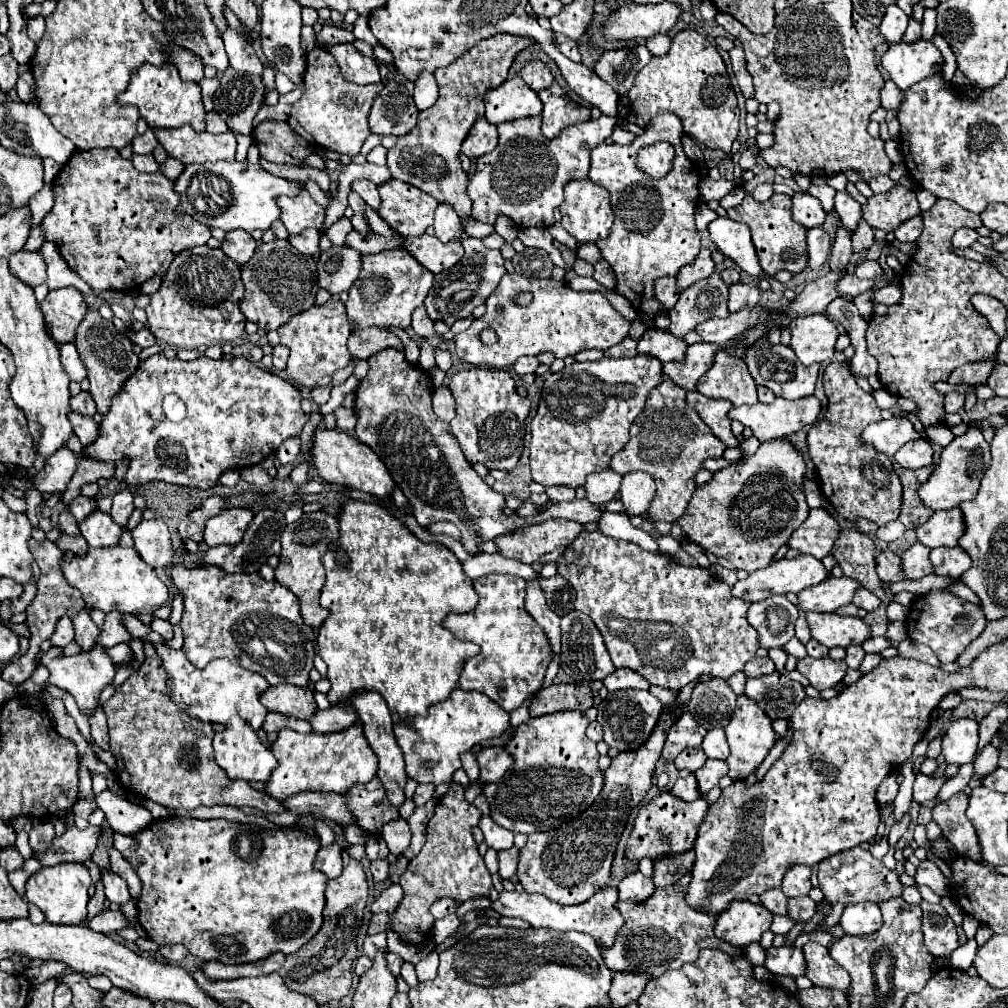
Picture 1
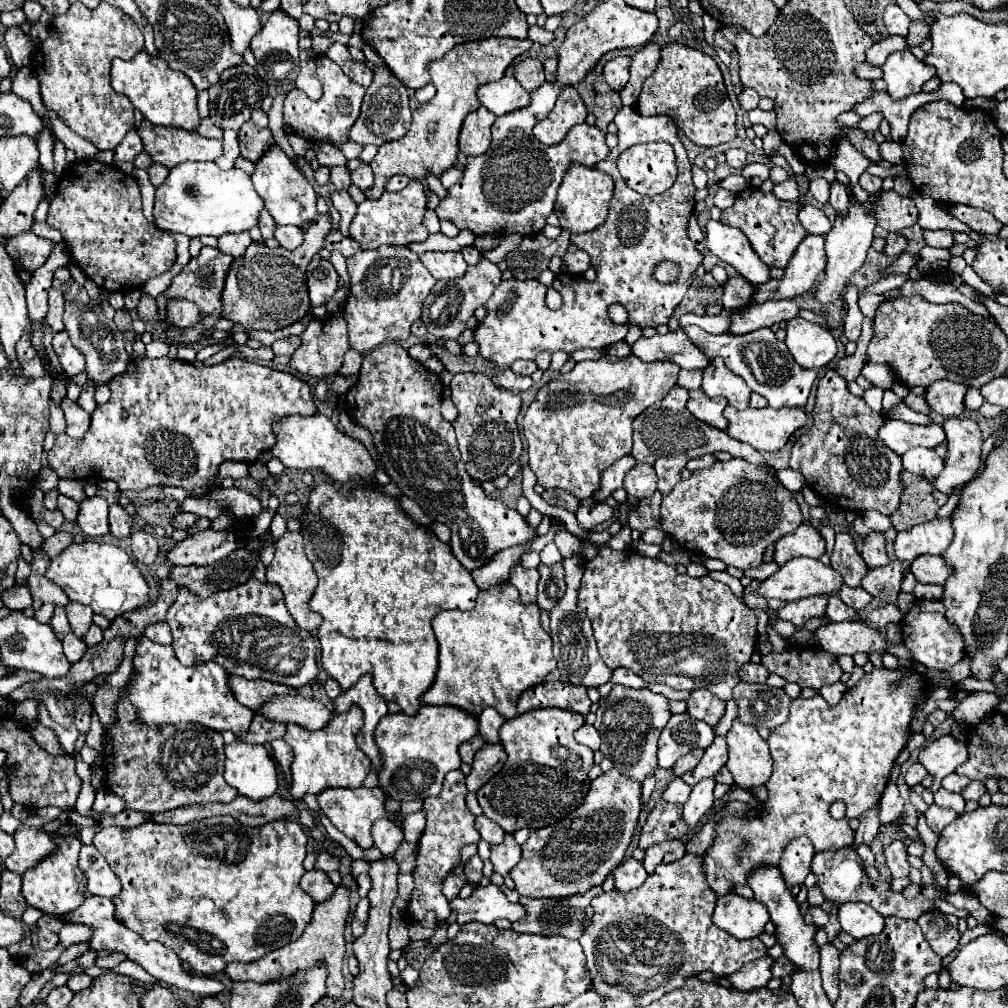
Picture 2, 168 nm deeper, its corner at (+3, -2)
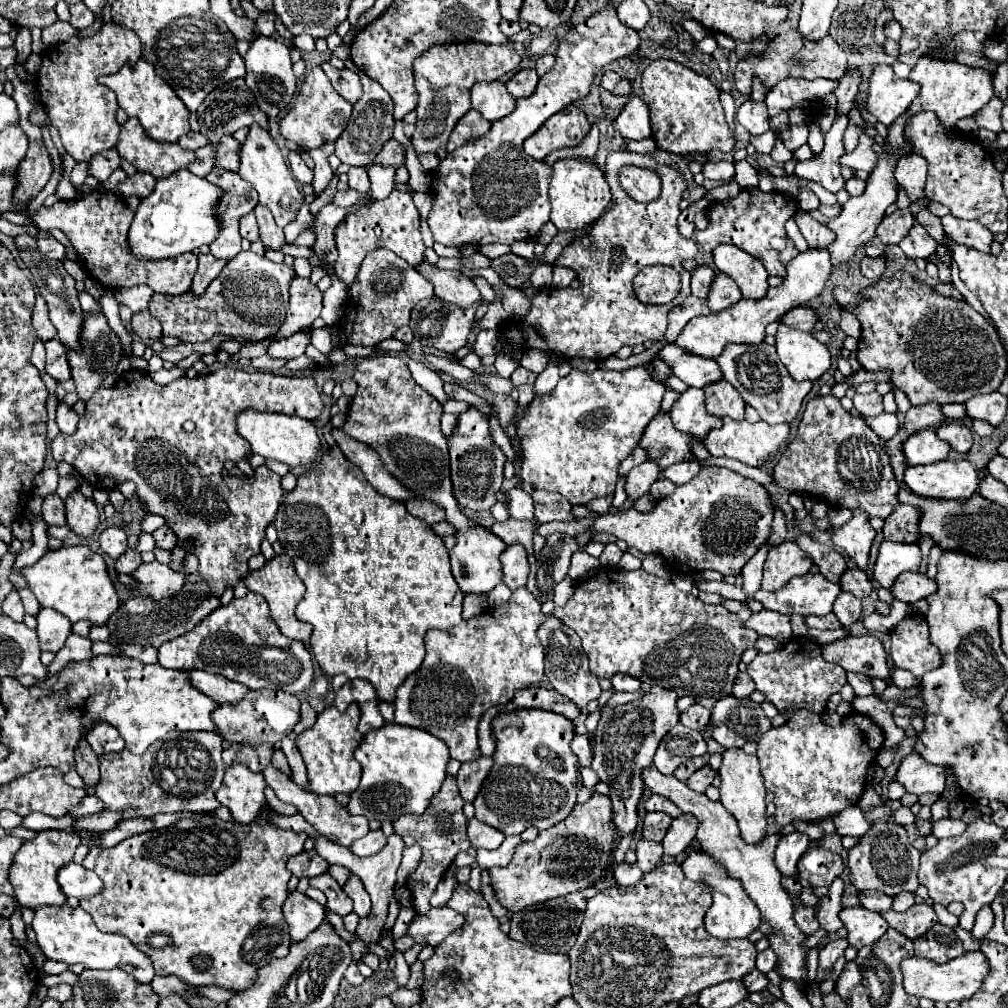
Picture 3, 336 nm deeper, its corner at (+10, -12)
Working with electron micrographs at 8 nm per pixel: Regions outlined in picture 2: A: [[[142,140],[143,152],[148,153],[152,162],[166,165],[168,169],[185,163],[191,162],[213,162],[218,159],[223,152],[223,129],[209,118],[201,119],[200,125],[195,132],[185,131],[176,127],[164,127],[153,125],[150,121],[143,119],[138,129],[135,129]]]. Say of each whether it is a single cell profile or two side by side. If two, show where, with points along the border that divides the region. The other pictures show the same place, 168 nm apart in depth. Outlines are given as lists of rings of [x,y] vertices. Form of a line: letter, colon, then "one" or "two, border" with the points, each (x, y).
A: two, border (195, 131), (198, 135), (220, 139)

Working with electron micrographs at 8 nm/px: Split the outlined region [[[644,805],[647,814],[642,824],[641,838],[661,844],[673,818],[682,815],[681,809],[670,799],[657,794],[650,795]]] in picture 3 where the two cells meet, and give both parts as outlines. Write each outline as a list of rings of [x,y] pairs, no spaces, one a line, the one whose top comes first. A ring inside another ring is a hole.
[[[650,795],[644,805],[647,812],[665,812],[674,818],[682,815],[681,809],[675,803],[661,795]]]
[[[647,812],[644,818],[641,838],[661,844],[674,817],[665,812]]]

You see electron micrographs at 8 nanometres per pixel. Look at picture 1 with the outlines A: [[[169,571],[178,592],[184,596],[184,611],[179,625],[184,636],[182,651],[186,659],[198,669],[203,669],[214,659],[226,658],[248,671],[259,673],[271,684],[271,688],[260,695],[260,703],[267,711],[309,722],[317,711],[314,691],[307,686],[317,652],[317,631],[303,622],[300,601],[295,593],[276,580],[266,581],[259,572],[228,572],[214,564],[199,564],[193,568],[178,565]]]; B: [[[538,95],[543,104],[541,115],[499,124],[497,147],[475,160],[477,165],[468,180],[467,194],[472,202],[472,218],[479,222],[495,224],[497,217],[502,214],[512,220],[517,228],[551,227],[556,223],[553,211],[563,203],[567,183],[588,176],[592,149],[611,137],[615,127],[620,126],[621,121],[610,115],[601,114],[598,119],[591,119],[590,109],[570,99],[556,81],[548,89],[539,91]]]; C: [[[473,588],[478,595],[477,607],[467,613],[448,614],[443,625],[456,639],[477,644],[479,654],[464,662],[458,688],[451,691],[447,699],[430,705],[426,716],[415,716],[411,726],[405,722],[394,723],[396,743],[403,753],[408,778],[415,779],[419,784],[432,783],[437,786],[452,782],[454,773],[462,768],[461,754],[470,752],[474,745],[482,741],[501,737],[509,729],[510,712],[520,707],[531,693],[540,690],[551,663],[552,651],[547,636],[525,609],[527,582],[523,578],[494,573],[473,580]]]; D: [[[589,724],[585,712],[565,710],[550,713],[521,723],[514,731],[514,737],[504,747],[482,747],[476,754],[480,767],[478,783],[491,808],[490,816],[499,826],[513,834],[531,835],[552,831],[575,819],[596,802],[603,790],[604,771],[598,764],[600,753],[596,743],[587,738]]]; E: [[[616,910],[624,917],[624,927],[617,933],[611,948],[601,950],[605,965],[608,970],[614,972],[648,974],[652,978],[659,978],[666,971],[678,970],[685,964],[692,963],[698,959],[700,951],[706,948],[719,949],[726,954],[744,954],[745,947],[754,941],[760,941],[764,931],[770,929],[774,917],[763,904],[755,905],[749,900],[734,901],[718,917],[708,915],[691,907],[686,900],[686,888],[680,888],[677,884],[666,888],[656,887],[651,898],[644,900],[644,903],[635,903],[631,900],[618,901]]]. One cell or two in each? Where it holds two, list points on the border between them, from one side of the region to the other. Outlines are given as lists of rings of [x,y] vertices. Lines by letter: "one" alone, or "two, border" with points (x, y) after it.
A: two, border (271, 686), (280, 683), (306, 686)
B: two, border (541, 115), (540, 131), (549, 139), (556, 137), (570, 124), (590, 119)
C: two, border (458, 688), (479, 690), (509, 712)
D: two, border (504, 747), (513, 759), (512, 765), (499, 780), (486, 781), (481, 785)
E: two, border (717, 917), (713, 928), (714, 936), (743, 950)

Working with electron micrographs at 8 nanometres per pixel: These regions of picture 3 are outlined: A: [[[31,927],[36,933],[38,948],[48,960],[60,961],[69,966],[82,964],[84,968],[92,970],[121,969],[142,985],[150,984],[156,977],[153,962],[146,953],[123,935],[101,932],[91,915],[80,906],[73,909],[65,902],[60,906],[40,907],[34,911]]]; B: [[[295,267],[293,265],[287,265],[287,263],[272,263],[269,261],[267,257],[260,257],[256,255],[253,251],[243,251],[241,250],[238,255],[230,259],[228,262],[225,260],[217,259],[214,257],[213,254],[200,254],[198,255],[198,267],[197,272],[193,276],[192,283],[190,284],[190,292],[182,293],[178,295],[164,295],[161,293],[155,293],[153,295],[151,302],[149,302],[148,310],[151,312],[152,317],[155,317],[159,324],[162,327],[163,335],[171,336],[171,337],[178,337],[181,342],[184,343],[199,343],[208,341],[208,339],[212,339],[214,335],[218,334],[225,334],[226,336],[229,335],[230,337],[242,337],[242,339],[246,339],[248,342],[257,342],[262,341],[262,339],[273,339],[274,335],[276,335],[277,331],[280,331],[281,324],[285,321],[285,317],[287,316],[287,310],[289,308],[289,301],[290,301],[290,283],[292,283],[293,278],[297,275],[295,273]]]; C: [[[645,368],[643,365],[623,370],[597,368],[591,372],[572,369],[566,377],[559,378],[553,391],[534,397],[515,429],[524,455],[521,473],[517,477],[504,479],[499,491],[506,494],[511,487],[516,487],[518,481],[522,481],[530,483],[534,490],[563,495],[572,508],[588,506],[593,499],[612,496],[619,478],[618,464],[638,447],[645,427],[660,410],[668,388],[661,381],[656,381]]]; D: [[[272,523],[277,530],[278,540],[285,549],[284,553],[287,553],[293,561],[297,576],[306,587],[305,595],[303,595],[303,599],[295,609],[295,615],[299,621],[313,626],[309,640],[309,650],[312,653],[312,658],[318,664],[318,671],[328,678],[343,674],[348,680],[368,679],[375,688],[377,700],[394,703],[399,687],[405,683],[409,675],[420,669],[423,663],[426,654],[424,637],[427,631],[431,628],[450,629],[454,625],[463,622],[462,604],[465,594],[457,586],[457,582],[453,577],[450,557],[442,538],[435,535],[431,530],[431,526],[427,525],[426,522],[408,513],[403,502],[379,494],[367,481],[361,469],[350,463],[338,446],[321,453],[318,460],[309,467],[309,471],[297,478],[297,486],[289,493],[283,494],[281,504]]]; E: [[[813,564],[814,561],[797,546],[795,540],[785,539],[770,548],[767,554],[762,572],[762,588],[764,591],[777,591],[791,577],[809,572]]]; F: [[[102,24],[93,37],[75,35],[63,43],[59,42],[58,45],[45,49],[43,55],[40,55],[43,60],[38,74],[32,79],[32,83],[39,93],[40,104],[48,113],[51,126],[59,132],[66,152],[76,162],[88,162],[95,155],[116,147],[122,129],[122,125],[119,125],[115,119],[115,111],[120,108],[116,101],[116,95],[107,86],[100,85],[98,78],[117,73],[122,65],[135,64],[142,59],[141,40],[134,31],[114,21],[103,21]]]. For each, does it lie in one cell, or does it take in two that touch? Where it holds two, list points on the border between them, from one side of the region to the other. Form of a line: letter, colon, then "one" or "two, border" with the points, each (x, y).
A: one
B: two, border (226, 262), (202, 294), (198, 297), (189, 292)
C: one
D: one
E: one
F: one

